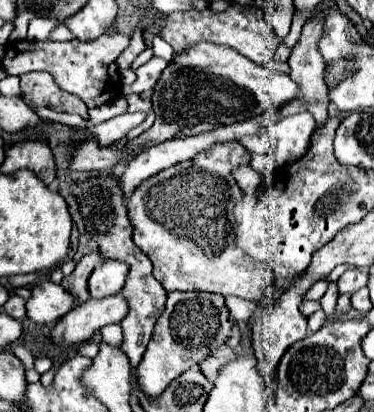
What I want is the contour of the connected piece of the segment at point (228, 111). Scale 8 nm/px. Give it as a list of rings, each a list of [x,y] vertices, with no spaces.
[[[201,41],[175,55],[169,67],[161,73],[151,97],[157,119],[149,131],[135,141],[125,143],[125,151],[135,155],[151,145],[169,141],[185,127],[195,127],[199,123],[229,125],[245,121],[247,117],[257,117],[265,111],[277,111],[285,101],[297,97],[297,93],[299,87],[289,79],[289,75],[265,69],[227,45]]]

